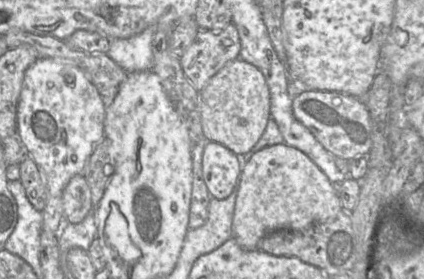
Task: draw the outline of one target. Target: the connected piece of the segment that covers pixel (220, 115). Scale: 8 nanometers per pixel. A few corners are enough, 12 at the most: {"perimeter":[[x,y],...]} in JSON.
{"perimeter":[[240,58],[200,92],[209,141],[248,153],[271,119],[261,71]]}

